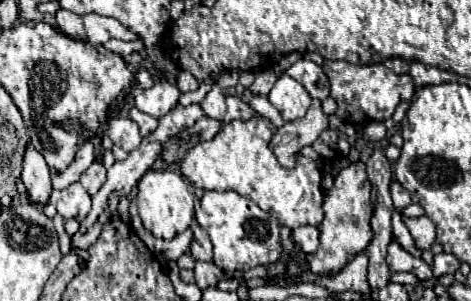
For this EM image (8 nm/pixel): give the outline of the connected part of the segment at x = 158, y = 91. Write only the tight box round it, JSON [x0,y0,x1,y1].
[133,80,181,118]

